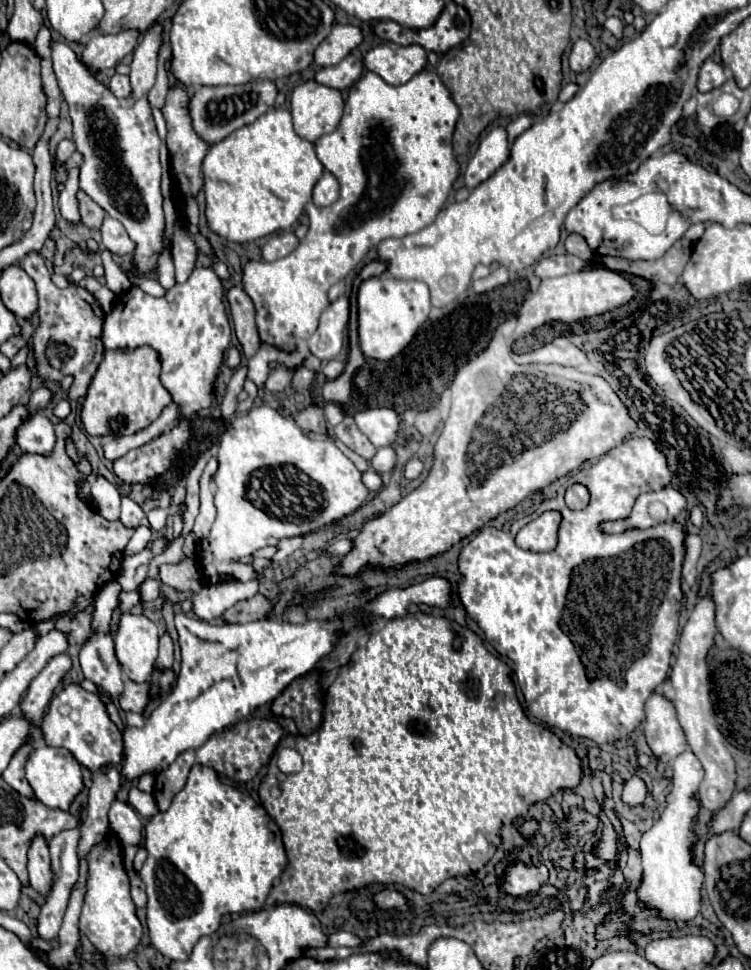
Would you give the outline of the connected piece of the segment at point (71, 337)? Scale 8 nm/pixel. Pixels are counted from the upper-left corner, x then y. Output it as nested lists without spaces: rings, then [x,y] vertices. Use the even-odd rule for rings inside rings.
[[[30,252],[24,262],[22,268],[26,270],[26,274],[36,282],[36,290],[38,290],[38,298],[40,298],[40,308],[38,308],[38,316],[40,316],[40,324],[32,334],[32,350],[34,350],[34,360],[36,360],[36,374],[38,378],[42,378],[44,382],[54,382],[64,378],[66,374],[70,374],[74,378],[72,386],[68,388],[68,394],[86,394],[90,380],[98,368],[98,364],[102,362],[104,356],[104,344],[102,344],[102,322],[104,322],[104,312],[100,308],[100,304],[96,302],[96,298],[74,284],[74,288],[58,288],[52,280],[50,280],[50,272],[44,266],[44,260],[38,252]],[[58,342],[58,344],[68,344],[70,348],[74,348],[74,356],[70,358],[68,366],[64,366],[62,370],[54,370],[46,358],[46,346]]]

